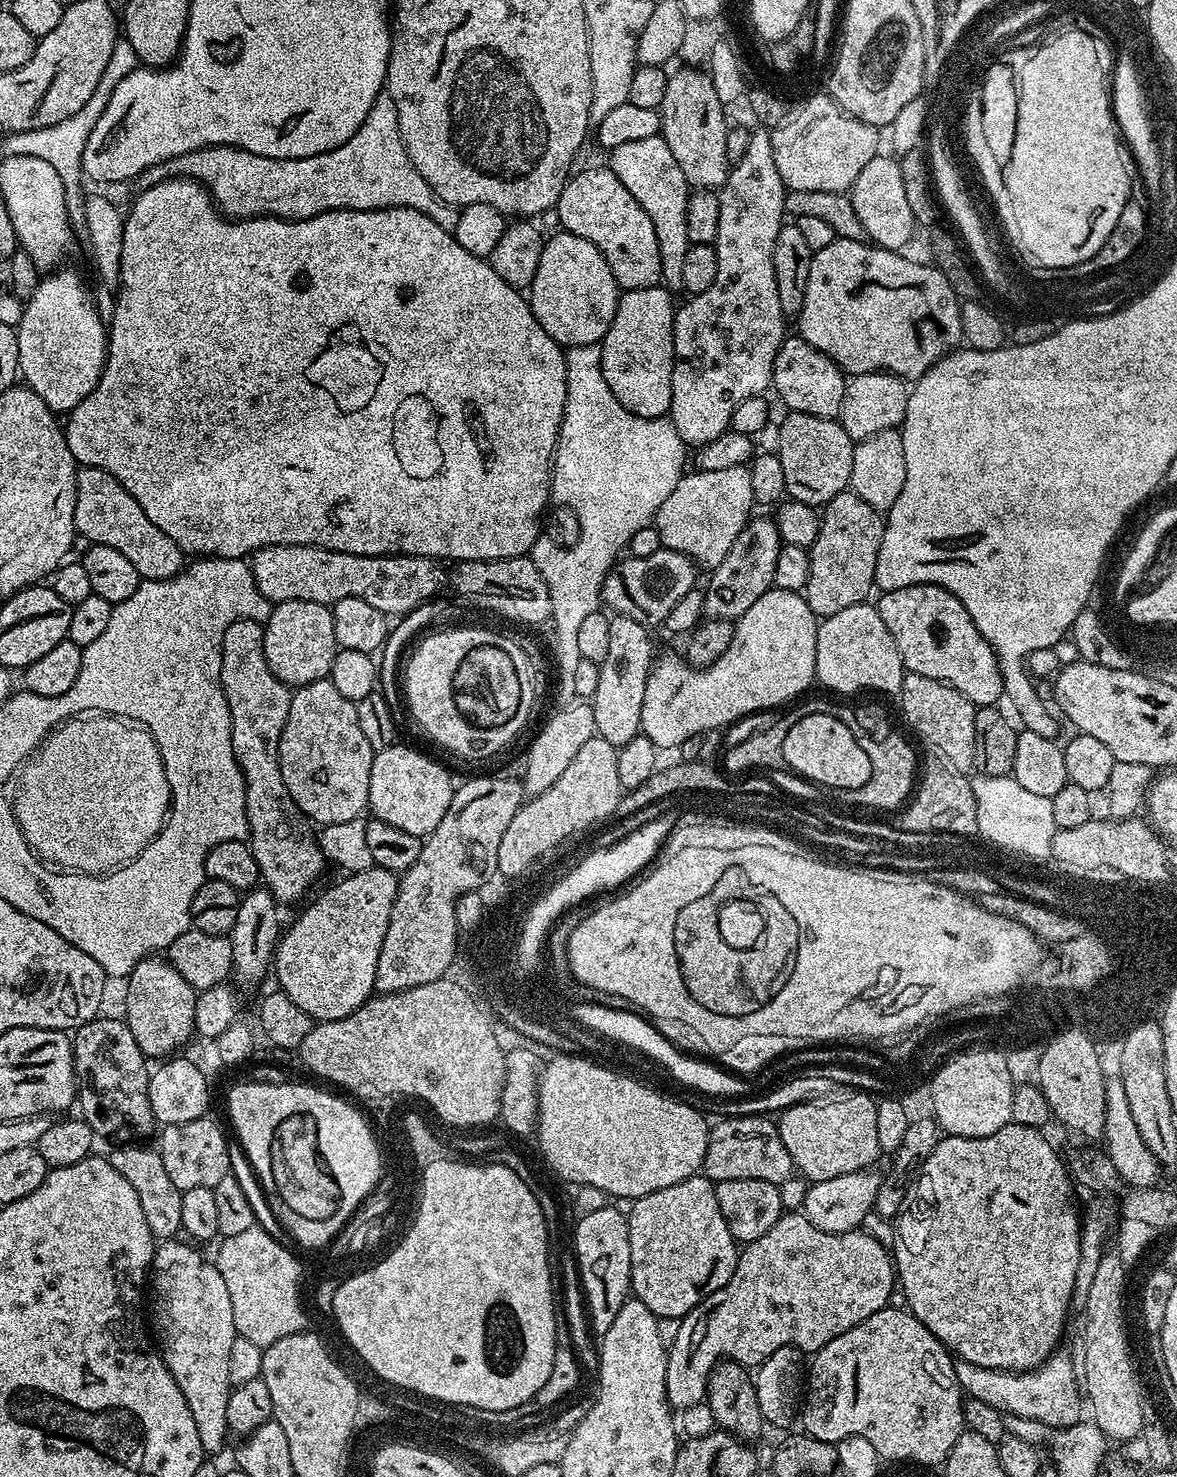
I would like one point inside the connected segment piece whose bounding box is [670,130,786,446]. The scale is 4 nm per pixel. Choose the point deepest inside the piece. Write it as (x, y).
(725, 339)

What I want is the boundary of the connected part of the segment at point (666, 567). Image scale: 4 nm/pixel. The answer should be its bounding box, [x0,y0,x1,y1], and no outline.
[600,546,697,626]

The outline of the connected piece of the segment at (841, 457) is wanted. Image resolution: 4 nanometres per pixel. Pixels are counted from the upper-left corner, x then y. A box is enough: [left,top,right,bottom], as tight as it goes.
[778,411,854,506]

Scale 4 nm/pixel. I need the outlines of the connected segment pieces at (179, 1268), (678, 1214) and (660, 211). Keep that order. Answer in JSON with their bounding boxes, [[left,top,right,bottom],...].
[[150,1238,237,1454],[627,1174,738,1318],[610,135,690,289]]

